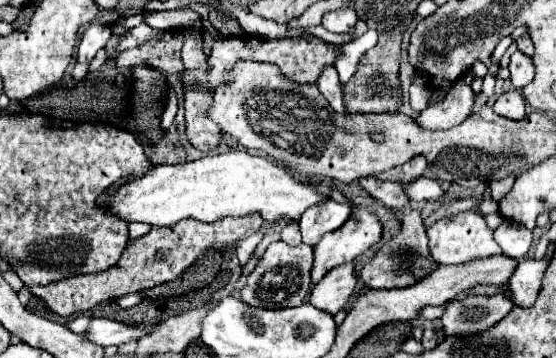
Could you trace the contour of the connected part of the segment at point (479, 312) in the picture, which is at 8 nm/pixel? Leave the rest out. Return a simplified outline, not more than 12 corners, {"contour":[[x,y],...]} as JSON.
{"contour":[[502,294],[446,302],[444,334],[474,334],[512,308]]}

